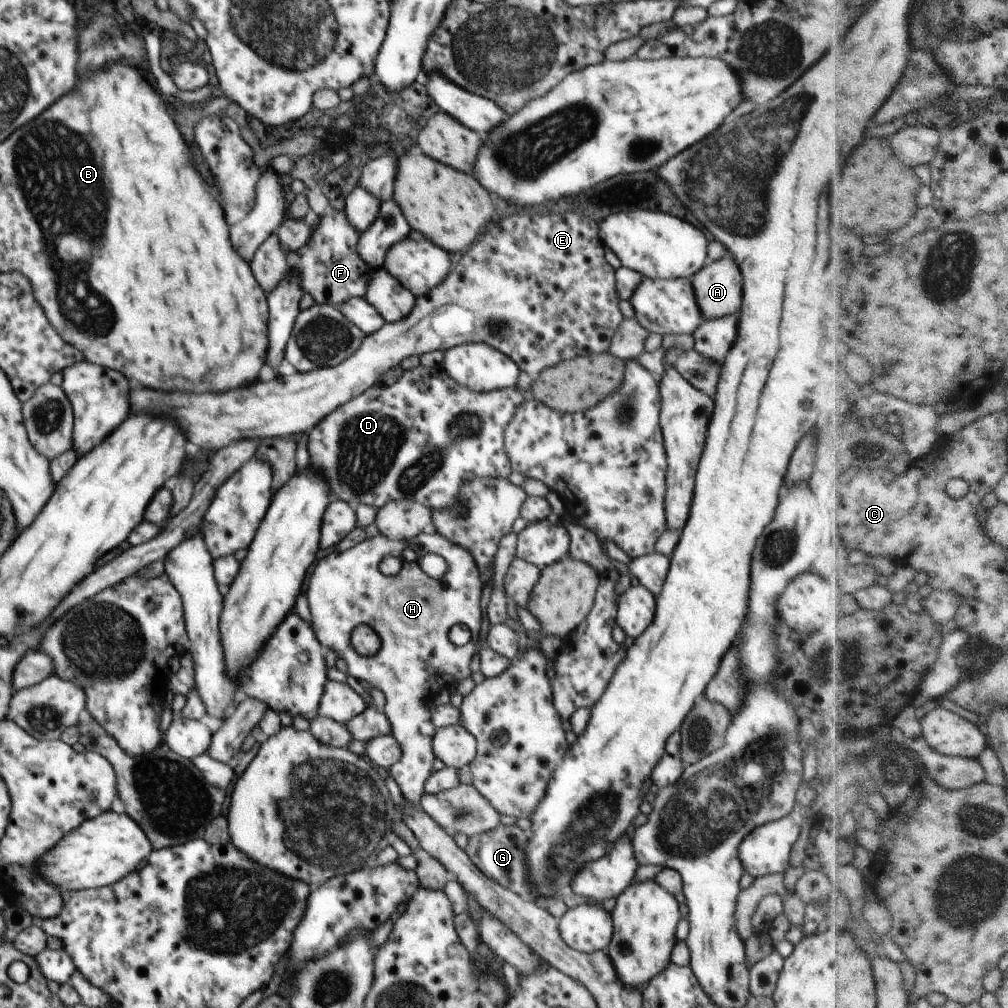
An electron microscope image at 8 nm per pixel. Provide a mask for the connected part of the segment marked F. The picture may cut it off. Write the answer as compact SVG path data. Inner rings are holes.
M344 214L336 217L323 215L311 239L296 252L284 252L277 233L272 233L258 247L252 257L250 268L258 284L270 292L288 275L296 275L304 293L310 293L314 302L338 307L349 298L363 297L375 270L358 254L357 244L361 235L350 226Z

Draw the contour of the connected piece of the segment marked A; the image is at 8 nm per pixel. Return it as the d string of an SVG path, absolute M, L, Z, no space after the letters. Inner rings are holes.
M728 256L708 262L691 278L704 322L734 314L742 304L742 276Z

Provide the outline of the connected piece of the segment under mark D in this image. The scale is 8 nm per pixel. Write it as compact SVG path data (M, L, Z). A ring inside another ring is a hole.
M418 364L413 369L404 371L399 380L394 384L382 386L376 384L360 393L360 396L345 402L330 412L330 416L322 419L322 422L310 432L308 440L308 452L310 452L310 466L318 468L322 472L321 476L328 483L331 498L346 501L353 509L359 504L370 505L377 509L382 508L390 501L410 499L426 505L431 510L442 510L446 507L459 505L459 492L461 484L476 477L498 477L508 479L513 470L510 459L505 451L505 440L503 437L504 427L512 420L518 406L524 401L520 391L514 387L508 387L497 391L474 392L469 388L463 387L459 382L450 378L441 364L434 367Z

